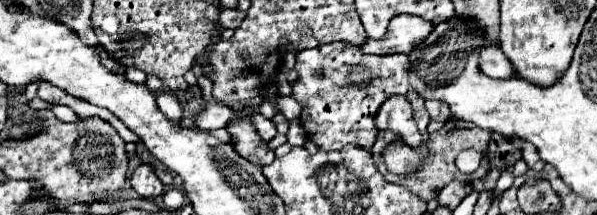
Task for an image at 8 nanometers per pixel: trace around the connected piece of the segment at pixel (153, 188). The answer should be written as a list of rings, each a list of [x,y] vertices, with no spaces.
[[[141,163],[141,165],[133,171],[129,183],[131,183],[131,187],[133,187],[141,197],[145,197],[145,199],[155,199],[155,197],[163,195],[163,183],[161,183],[161,179],[157,177],[155,167],[149,165],[149,163]]]

